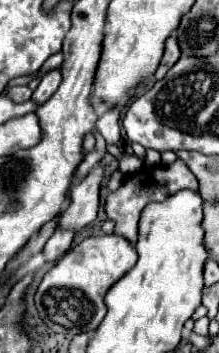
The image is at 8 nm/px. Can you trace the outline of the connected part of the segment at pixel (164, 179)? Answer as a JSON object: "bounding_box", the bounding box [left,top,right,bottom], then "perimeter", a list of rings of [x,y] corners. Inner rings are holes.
{"bounding_box":[106,160,198,244],"perimeter":[[[176,160],[174,164],[170,166],[142,166],[136,174],[128,174],[122,182],[122,186],[116,190],[116,192],[110,192],[106,196],[106,216],[110,220],[114,220],[116,228],[114,228],[114,234],[118,236],[124,236],[130,244],[136,244],[138,240],[138,220],[140,220],[140,214],[144,210],[144,206],[148,202],[154,202],[154,200],[164,200],[172,194],[176,194],[178,190],[194,190],[198,192],[198,180],[196,176],[188,170],[188,166],[182,162],[182,160]]]}

